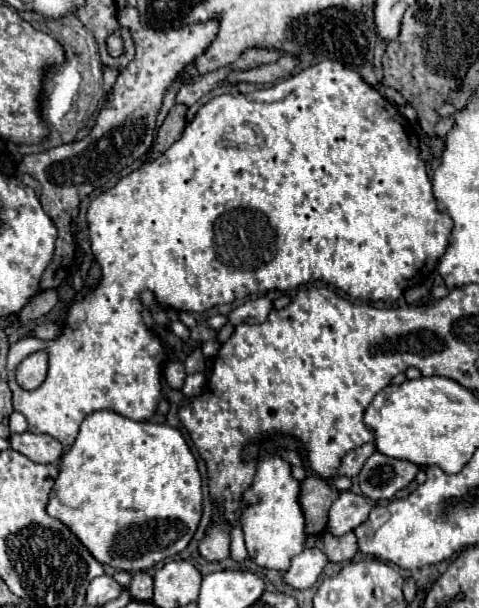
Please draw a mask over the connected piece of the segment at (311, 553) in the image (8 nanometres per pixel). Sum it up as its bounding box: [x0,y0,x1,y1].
[284,548,328,590]

